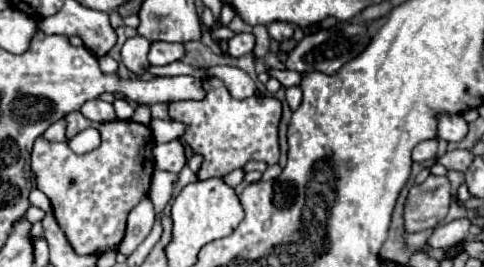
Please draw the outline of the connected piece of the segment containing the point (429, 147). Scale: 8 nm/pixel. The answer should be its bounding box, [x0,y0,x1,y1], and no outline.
[411,140,437,164]

